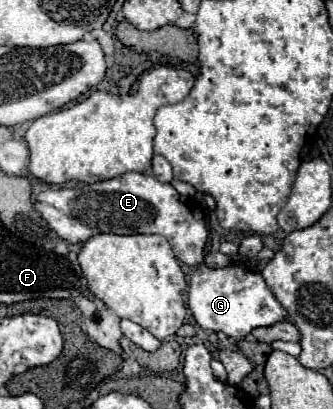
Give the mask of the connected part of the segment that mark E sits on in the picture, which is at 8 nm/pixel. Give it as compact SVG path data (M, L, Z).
M128 172L80 188L44 190L36 198L36 210L48 226L70 244L84 244L94 234L158 234L170 242L174 256L182 264L198 266L204 260L208 228L202 208L196 202L190 202L190 206L186 202L174 186L162 184L150 174Z

